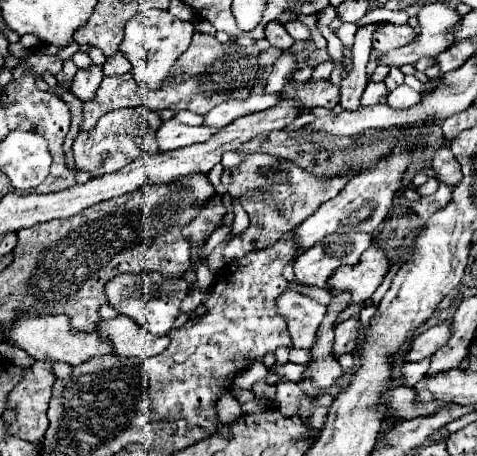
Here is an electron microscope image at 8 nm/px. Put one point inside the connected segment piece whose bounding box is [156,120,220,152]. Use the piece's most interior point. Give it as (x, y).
(172, 135)

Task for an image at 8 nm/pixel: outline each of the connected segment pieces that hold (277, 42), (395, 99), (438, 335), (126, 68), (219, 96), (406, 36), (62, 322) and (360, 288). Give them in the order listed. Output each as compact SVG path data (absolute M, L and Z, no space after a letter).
M270 22L266 26L266 40L280 50L288 50L294 44L294 38L286 32L286 28L280 22Z
M402 84L402 86L398 86L396 90L390 92L390 96L386 98L386 104L390 104L390 108L406 110L406 108L418 104L420 100L422 100L420 92L416 92L416 90L412 90L412 88L408 88L406 84Z
M450 322L436 324L414 338L410 352L406 354L406 360L408 362L420 362L422 358L428 358L438 348L442 348L442 344L446 344L446 340L450 340Z
M120 50L114 56L106 58L106 64L104 64L104 74L106 76L110 76L110 74L128 74L128 72L130 72L130 62L126 60L126 56L122 56Z
M196 32L192 36L192 44L190 48L174 62L174 68L170 72L170 76L166 76L162 90L152 92L150 96L150 106L152 110L190 110L194 114L208 114L216 104L228 100L228 98L246 98L250 96L250 90L254 86L256 80L256 72L258 72L258 50L254 48L240 48L236 42L218 42L216 36L210 34L200 34Z
M382 24L378 26L378 30L374 30L374 38L372 38L372 48L378 50L380 54L386 54L392 48L400 48L410 44L410 40L414 40L416 32L412 26L404 24Z
M20 316L16 324L10 330L4 330L4 338L12 338L14 346L26 350L30 356L42 362L66 362L70 366L84 364L86 360L94 356L112 354L114 348L110 348L110 340L102 340L98 336L98 328L94 332L78 332L70 324L70 316Z
M374 242L362 254L362 258L356 266L342 266L332 274L330 292L332 294L350 292L354 304L364 302L382 284L388 270L390 270L390 260L384 254L384 248Z

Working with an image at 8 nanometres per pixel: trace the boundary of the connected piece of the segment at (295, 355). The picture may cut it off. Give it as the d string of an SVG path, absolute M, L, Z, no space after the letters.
M292 348L292 352L290 352L290 362L308 368L308 366L310 366L310 360L314 360L314 356L312 356L310 350L298 350L298 348Z

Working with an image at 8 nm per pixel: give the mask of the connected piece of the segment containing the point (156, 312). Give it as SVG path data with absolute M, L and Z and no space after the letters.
M138 272L138 274L114 276L114 280L106 282L104 292L106 292L106 300L114 306L118 314L136 320L152 336L164 336L172 330L176 316L182 312L180 302L188 296L190 284L184 280L184 276L162 278L160 272Z

